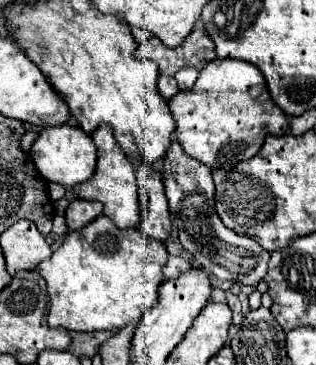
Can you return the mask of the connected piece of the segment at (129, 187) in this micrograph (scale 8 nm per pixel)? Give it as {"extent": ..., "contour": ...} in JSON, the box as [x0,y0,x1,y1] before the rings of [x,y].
{"extent":[74,124,144,230],"contour":[[[108,124],[98,128],[98,132],[94,132],[92,140],[98,148],[98,166],[96,166],[96,172],[94,172],[94,180],[88,180],[86,184],[80,184],[78,188],[74,188],[76,198],[102,202],[104,204],[104,214],[122,230],[138,228],[138,224],[144,218],[144,204],[142,204],[142,198],[140,198],[140,192],[138,192],[138,184],[136,184],[136,176],[134,176],[130,160],[122,152],[122,148],[116,142],[116,138],[112,134],[112,128]]]}

